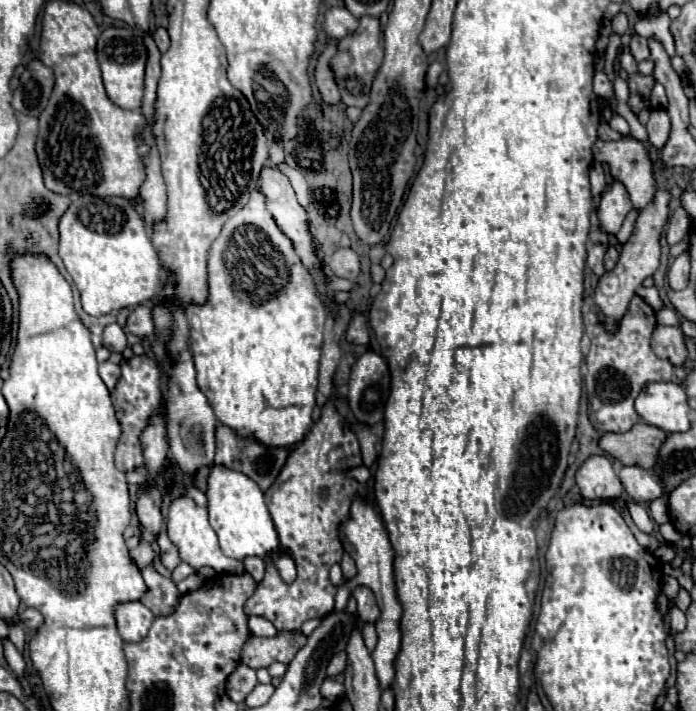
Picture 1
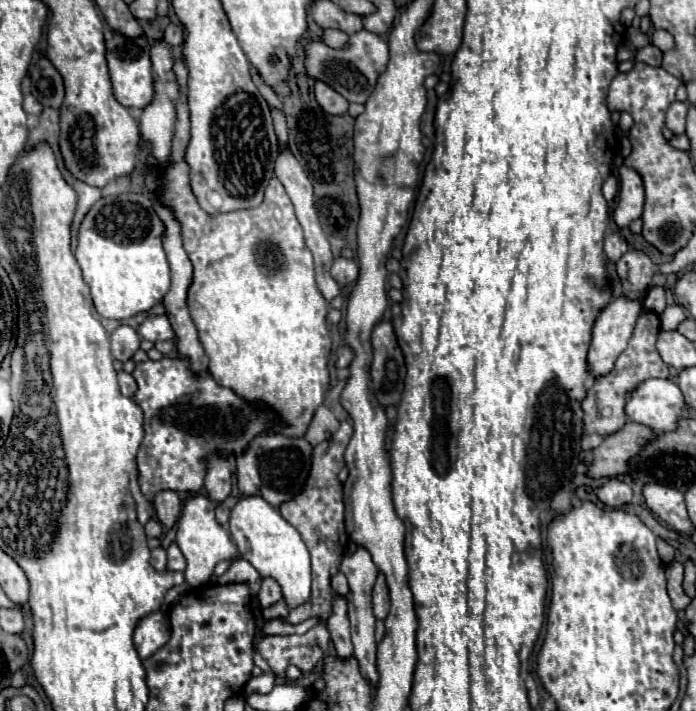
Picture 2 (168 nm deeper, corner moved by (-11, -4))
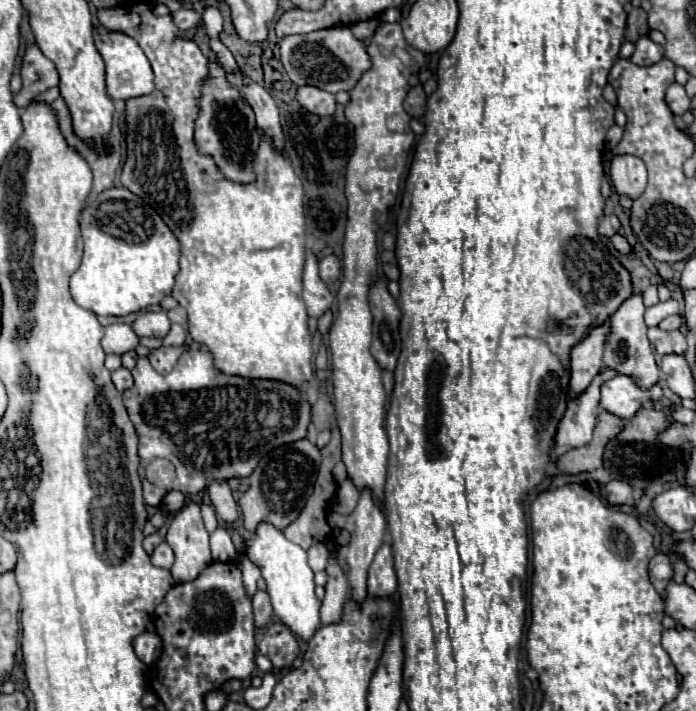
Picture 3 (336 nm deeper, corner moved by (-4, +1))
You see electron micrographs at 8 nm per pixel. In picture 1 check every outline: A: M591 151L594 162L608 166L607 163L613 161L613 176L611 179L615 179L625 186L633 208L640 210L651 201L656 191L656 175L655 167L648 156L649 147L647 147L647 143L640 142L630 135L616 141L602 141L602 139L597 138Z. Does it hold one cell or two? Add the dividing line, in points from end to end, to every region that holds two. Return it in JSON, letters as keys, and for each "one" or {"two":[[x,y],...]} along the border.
{"A":"one"}

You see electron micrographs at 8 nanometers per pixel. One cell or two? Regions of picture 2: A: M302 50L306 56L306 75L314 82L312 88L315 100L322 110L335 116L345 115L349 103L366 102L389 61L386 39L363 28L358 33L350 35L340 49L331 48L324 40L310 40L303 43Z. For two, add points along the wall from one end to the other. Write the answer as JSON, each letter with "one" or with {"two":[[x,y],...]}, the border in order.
{"A":{"two":[[314,82],[318,80],[325,82],[349,102]]}}

